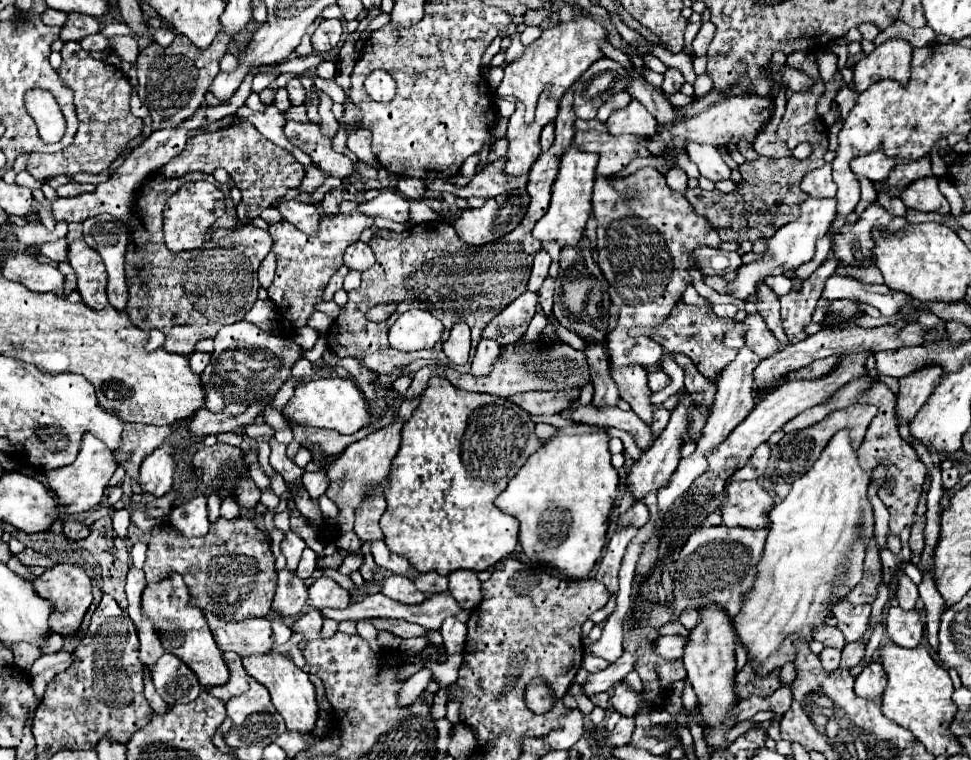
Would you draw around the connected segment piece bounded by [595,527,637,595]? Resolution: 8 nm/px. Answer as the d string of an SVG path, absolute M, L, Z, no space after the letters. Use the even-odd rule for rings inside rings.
M627 527L623 531L617 531L611 537L611 541L609 541L609 545L605 549L605 555L603 555L601 563L599 563L595 579L601 581L607 587L609 595L617 595L617 591L619 591L619 579L617 579L617 575L619 575L619 569L621 569L625 547L635 537L635 533L637 533L635 527Z

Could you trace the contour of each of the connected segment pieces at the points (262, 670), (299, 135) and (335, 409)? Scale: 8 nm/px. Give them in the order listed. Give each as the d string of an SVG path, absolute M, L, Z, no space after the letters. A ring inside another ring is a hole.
M265 653L265 655L245 657L243 667L255 681L259 681L261 685L267 687L277 713L285 719L287 731L311 733L315 729L319 707L317 707L317 701L315 701L315 687L309 681L309 675L303 669L299 669L293 661L285 659L281 653L277 653L277 655Z
M287 121L283 133L291 141L291 145L305 151L325 175L339 177L339 179L347 179L349 175L353 175L351 159L331 149L331 139L323 137L319 125Z
M329 377L329 379L313 379L295 389L295 395L285 405L285 417L311 427L335 429L343 435L351 435L361 427L371 423L371 413L365 395L359 391L357 383L351 377Z

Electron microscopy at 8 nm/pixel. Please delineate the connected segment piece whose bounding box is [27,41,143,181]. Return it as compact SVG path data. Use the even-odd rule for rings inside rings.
M65 41L63 49L61 49L63 63L57 69L59 77L75 93L79 131L77 131L73 143L59 153L53 153L53 155L27 153L27 171L35 179L47 181L57 175L71 175L71 173L79 173L79 171L101 173L117 159L121 149L143 131L143 121L129 111L129 95L131 95L133 87L129 85L125 73L115 65L97 61L93 57L83 57L83 55L89 55L89 53L83 53L79 43Z

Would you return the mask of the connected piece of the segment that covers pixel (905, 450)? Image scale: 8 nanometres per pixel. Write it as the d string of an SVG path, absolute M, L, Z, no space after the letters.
M881 381L875 383L875 387L871 387L871 391L867 391L867 395L863 395L863 399L859 399L861 403L871 403L875 405L879 411L873 419L873 423L869 423L869 429L867 429L867 435L861 443L861 447L857 449L859 453L859 463L865 471L871 471L879 465L883 465L887 469L887 477L885 481L881 483L879 487L879 499L885 503L885 507L889 509L889 515L891 515L891 521L889 521L889 529L901 539L903 543L903 549L899 555L891 553L887 547L881 551L881 563L883 563L883 569L885 569L885 585L891 583L891 577L895 575L895 571L905 563L909 561L911 557L911 551L909 551L909 545L907 545L907 539L909 539L909 533L911 533L911 525L913 525L913 515L915 515L915 509L917 509L917 503L919 503L919 497L921 497L921 485L923 485L923 479L925 479L925 465L921 463L921 459L917 457L917 453L913 451L913 447L903 441L897 433L897 419L895 419L895 393L883 385Z

